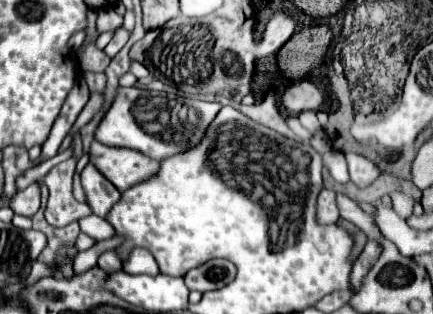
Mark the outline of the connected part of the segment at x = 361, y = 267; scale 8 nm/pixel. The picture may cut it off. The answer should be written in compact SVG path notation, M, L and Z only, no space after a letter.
M368 238L364 250L362 250L360 256L356 258L356 262L354 262L354 266L352 266L352 272L350 272L350 284L352 284L352 290L360 286L362 276L368 274L370 268L376 264L380 252L382 252L382 246L380 246L376 240L370 240L370 238Z

